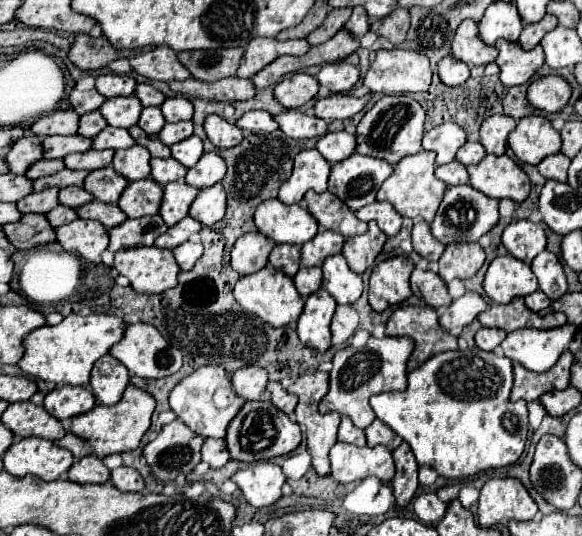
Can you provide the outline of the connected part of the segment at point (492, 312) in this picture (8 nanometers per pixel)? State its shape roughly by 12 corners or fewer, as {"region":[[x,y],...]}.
{"region":[[524,298],[488,306],[482,326],[514,332],[566,324],[566,314],[538,316]]}

